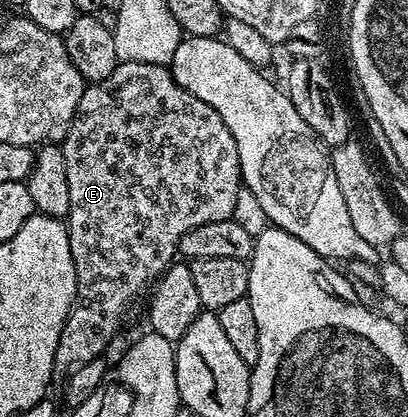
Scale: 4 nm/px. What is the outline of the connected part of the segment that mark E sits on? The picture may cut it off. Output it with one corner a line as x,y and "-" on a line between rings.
123,60
107,78
90,83
85,89
83,98
79,98
75,118
67,130
61,149
67,162
67,190
71,190
67,227
71,242
71,258
75,262
77,293
75,302
71,306
71,314
63,326
63,334
59,334
59,346
55,346
53,371
58,377
68,378
75,370
79,370
79,366
91,362
91,358
99,358
108,353
109,343
116,338
125,311
132,306
133,299
141,291
144,293
157,277
174,263
178,255
177,247
183,234
187,234
187,230
195,230
195,226
207,226
207,222
223,222
233,219
235,200
239,198
239,190
243,187
243,181
239,166
239,150
235,146
235,138
231,138
231,130
227,130
227,122
223,122
223,118
219,118
219,114
215,114
215,110
211,110
207,102
195,98
195,94
178,86
172,71
164,64

